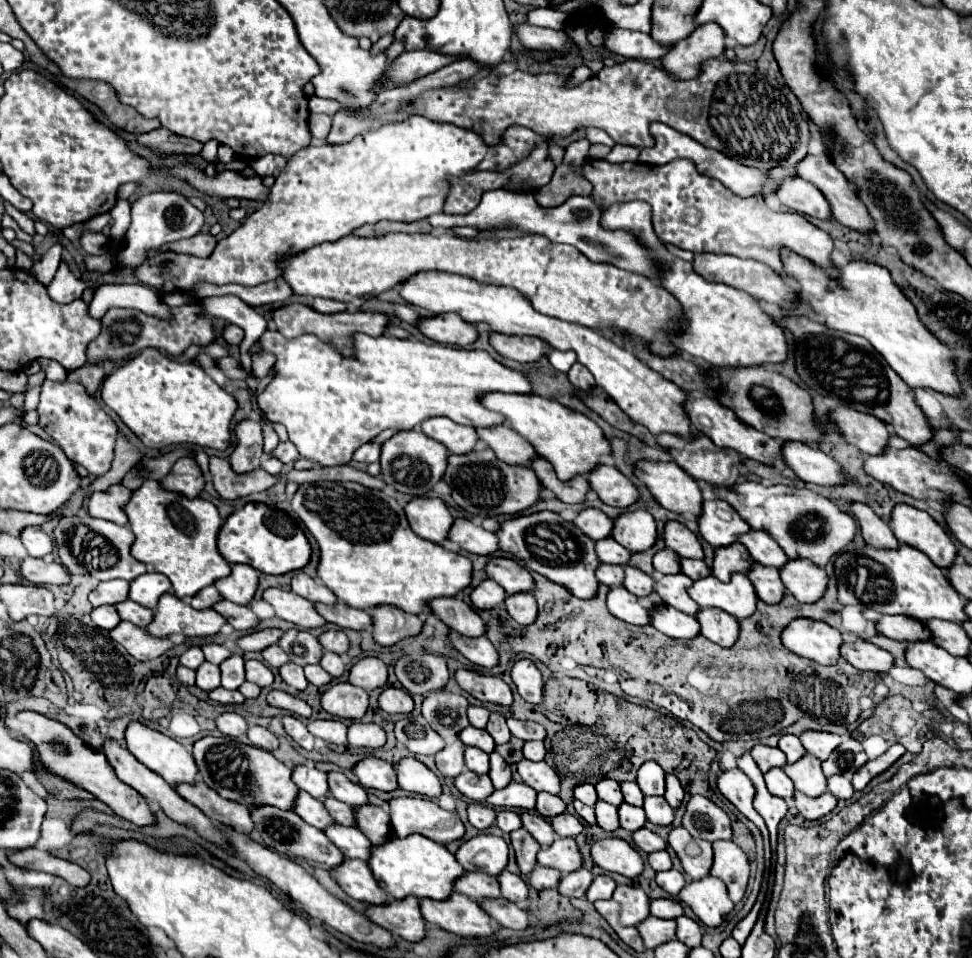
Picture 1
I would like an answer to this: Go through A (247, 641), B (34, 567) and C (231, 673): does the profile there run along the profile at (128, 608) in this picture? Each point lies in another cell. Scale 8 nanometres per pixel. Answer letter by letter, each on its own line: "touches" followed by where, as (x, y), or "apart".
A: apart
B: apart
C: apart

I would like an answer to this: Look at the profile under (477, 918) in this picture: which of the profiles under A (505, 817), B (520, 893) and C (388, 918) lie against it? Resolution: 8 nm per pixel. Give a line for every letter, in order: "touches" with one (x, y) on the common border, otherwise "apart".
A: apart
B: apart
C: touches (421, 913)

